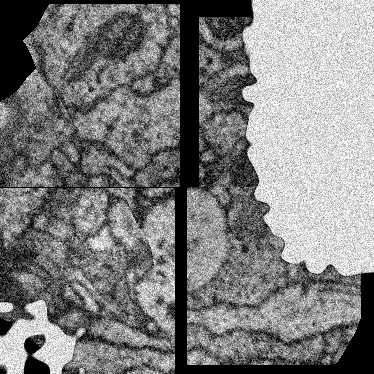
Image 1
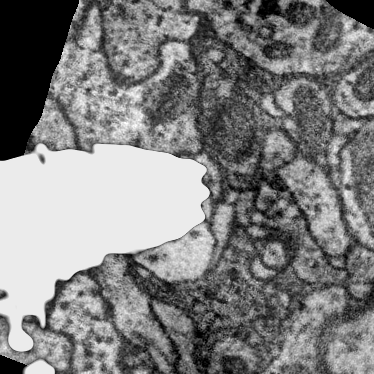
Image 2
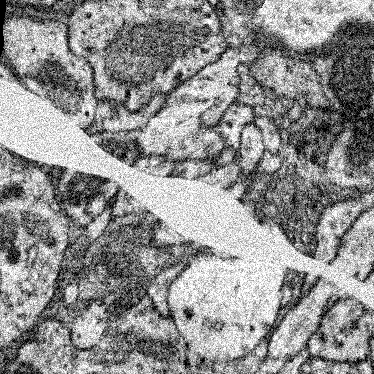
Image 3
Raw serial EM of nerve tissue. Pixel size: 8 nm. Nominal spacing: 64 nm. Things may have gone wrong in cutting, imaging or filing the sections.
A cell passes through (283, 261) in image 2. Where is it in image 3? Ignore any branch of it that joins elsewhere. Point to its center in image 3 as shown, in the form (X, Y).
(251, 149)

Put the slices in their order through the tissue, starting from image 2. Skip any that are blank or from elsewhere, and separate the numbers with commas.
2, 3, 1

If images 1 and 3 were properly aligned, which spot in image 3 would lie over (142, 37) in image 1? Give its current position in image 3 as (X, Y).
(125, 71)

